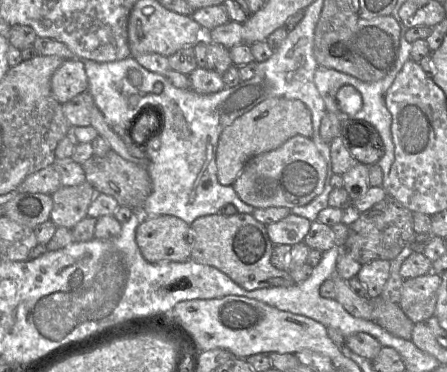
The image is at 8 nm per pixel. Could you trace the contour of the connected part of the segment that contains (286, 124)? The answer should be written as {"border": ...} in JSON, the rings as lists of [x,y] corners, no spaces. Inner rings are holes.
{"border":[[[274,97],[238,117],[221,133],[216,149],[217,178],[221,185],[233,184],[245,164],[261,153],[277,149],[290,138],[313,136],[311,112],[300,100]]]}

